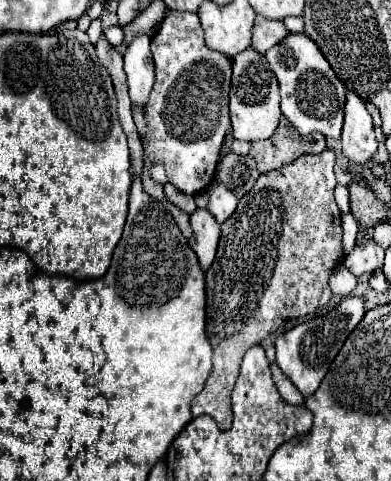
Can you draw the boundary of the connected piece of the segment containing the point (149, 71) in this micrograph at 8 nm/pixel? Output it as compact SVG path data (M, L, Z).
M145 34L137 36L129 44L129 50L125 52L123 58L125 58L127 80L129 80L131 106L145 110L149 92L151 92L153 80L155 80L153 58L151 58L151 50L149 50L149 36L145 36Z

